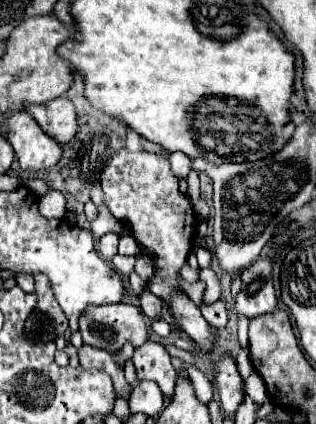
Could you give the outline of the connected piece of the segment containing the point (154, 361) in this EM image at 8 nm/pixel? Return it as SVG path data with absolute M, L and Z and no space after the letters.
M144 343L140 349L134 351L134 369L136 369L136 379L148 379L158 383L162 395L170 399L174 395L174 385L176 385L176 371L172 367L170 355L166 349L158 343Z

